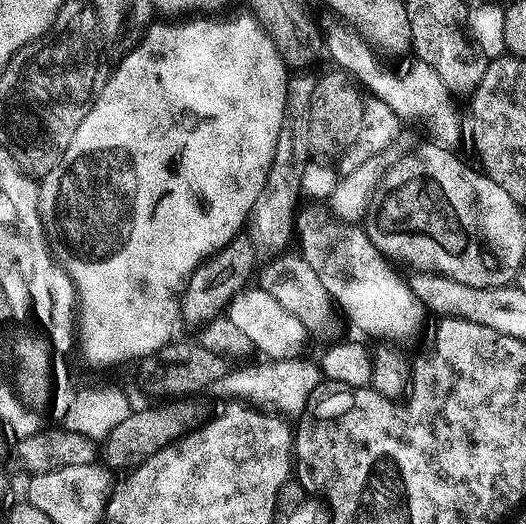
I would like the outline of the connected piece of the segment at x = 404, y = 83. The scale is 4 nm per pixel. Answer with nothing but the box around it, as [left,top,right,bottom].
[325,23,463,147]

